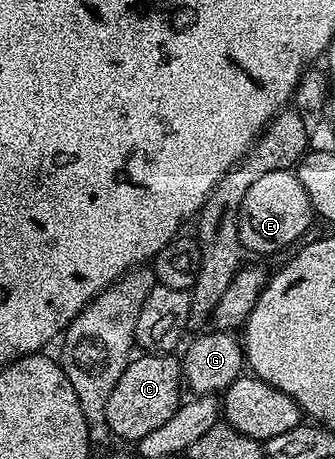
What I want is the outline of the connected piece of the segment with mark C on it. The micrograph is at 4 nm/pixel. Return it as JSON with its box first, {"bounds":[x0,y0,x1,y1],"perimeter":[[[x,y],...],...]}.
{"bounds":[105,353,182,441],"perimeter":[[[140,353],[118,378],[105,407],[106,421],[117,440],[139,441],[146,433],[170,421],[182,402],[182,363],[169,353]]]}

